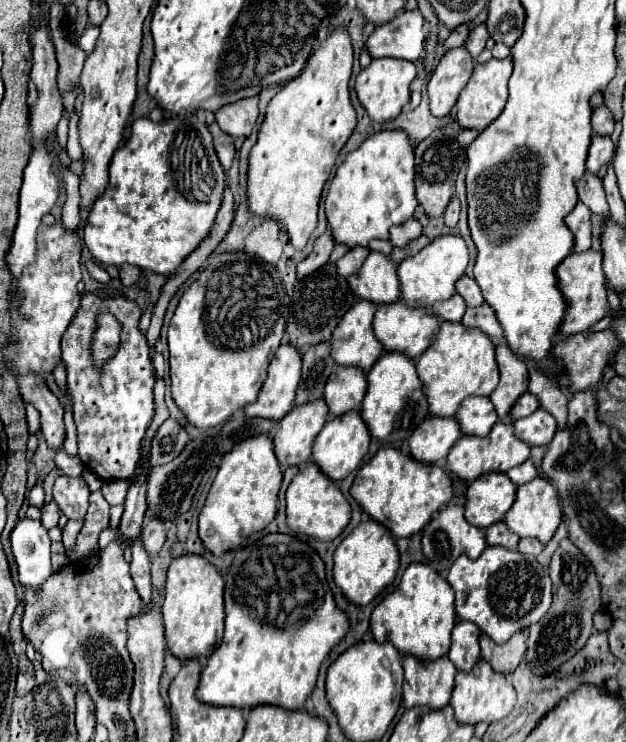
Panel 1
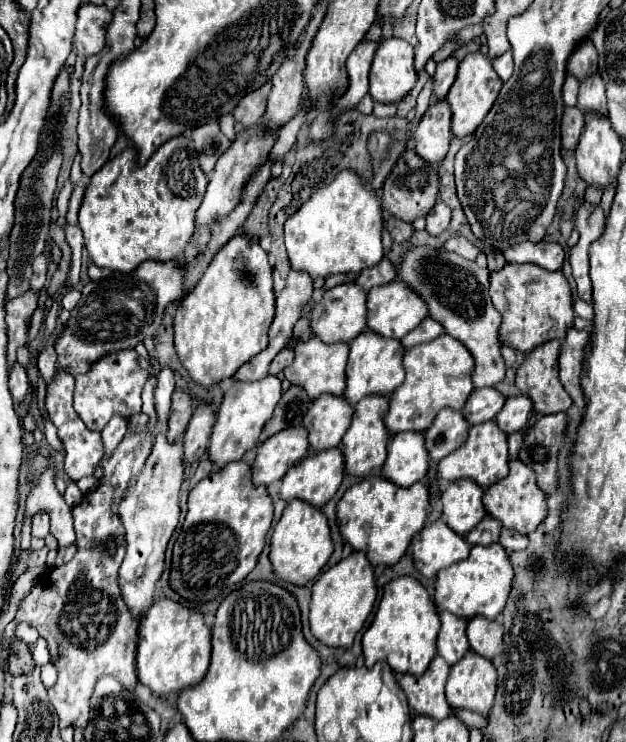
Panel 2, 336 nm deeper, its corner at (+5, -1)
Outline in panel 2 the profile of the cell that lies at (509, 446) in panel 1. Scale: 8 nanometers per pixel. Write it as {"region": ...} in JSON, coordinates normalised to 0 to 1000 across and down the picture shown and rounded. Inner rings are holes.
{"region":[[[789,566],[754,574],[748,593],[732,606],[725,606],[722,612],[716,612],[712,617],[703,620],[703,625],[700,625],[703,644],[719,647],[719,650],[732,647],[732,644],[751,644],[773,658],[792,652],[796,647],[808,644],[808,639],[812,639],[815,617],[812,617],[812,596],[808,593],[812,593],[812,588],[802,580],[796,580]]]}

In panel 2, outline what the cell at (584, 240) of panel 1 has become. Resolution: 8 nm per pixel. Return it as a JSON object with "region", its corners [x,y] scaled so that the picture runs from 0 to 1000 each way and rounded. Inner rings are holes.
{"region":[[[837,326],[834,332],[824,332],[805,340],[808,353],[847,353],[872,364],[895,364],[901,345],[904,345],[901,334],[888,326],[875,326],[875,329]]]}

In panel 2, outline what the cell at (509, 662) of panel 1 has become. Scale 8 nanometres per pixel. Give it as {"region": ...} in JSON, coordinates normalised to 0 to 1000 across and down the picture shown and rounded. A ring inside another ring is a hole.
{"region":[[[754,833],[744,846],[751,873],[780,887],[789,889],[805,879],[805,846],[799,838],[776,838],[773,833]]]}

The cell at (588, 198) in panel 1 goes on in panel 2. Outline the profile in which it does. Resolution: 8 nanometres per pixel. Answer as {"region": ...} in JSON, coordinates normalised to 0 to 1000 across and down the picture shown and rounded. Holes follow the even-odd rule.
{"region":[[[904,146],[901,162],[898,162],[898,197],[901,197],[901,202],[917,205],[930,178],[933,178],[933,154],[917,146]]]}

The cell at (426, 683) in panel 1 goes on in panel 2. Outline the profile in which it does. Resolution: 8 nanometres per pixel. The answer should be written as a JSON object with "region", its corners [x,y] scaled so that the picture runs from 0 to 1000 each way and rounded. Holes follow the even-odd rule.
{"region":[[[696,884],[677,908],[645,908],[639,914],[639,925],[645,927],[652,949],[665,962],[677,962],[693,970],[719,965],[719,951],[709,938],[709,922],[716,916],[716,908],[719,898],[703,884]]]}

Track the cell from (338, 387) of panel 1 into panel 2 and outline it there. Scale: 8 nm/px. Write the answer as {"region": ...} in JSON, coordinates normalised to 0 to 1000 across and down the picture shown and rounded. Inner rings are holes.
{"region":[[[514,531],[514,536],[505,536],[486,563],[486,574],[495,582],[495,601],[502,606],[540,601],[559,574],[562,558],[562,544],[550,534]]]}

